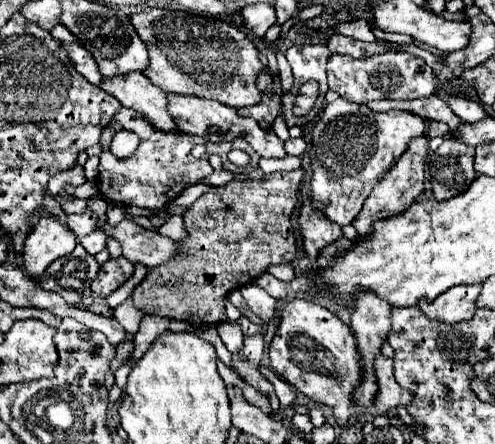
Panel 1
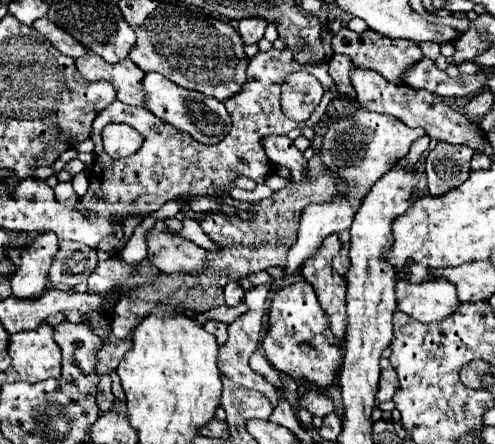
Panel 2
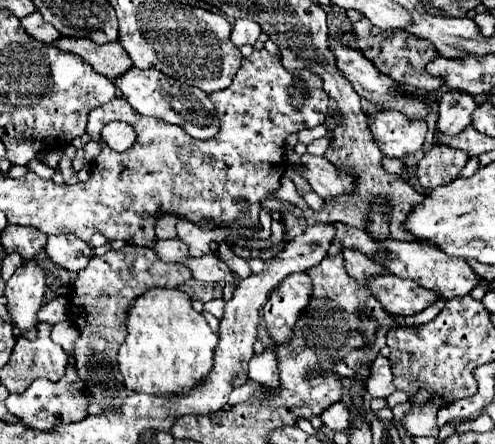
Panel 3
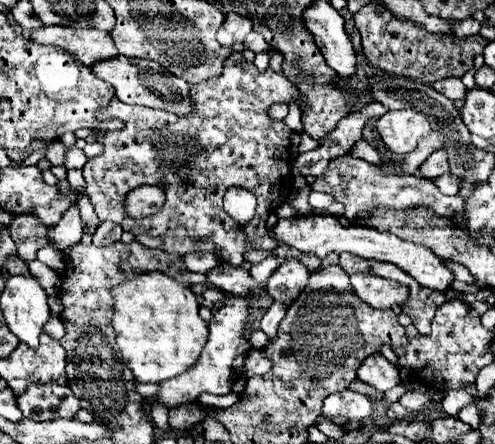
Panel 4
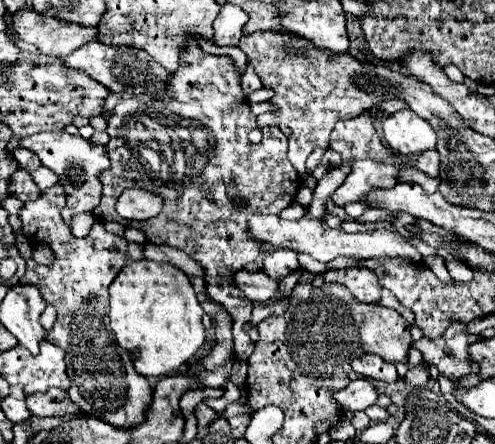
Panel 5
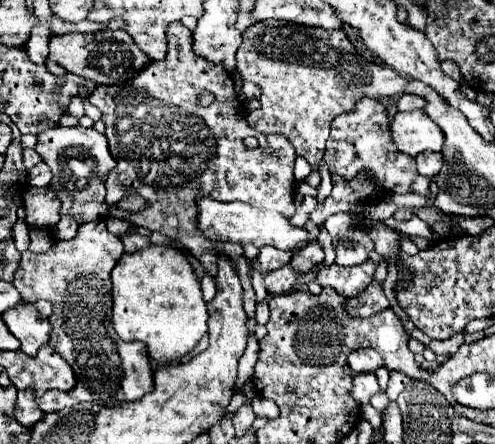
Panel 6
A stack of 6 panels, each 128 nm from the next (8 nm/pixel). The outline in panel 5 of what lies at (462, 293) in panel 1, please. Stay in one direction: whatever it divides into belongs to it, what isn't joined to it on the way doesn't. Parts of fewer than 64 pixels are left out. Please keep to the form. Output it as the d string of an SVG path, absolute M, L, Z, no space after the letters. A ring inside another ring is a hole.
M344 268L344 270L328 270L326 282L338 282L346 286L360 302L378 304L380 302L380 282L376 272L368 268Z

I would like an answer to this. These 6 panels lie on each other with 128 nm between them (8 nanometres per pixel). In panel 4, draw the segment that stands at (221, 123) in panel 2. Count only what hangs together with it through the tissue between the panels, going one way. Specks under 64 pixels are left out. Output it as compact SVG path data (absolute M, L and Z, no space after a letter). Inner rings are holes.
M116 56L112 60L102 60L92 66L94 74L112 84L116 88L116 98L126 102L126 104L138 104L146 108L158 108L172 112L176 116L192 116L196 112L192 108L192 96L190 96L190 84L168 70L164 70L158 62L152 60L138 60L138 58L126 58L126 56Z

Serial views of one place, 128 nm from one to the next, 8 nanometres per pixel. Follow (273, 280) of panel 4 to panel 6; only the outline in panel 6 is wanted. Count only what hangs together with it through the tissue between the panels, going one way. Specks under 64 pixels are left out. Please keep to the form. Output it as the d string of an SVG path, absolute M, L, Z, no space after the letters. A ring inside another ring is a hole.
M262 246L258 254L258 266L262 272L272 272L286 266L292 260L292 252L278 250L274 246Z

